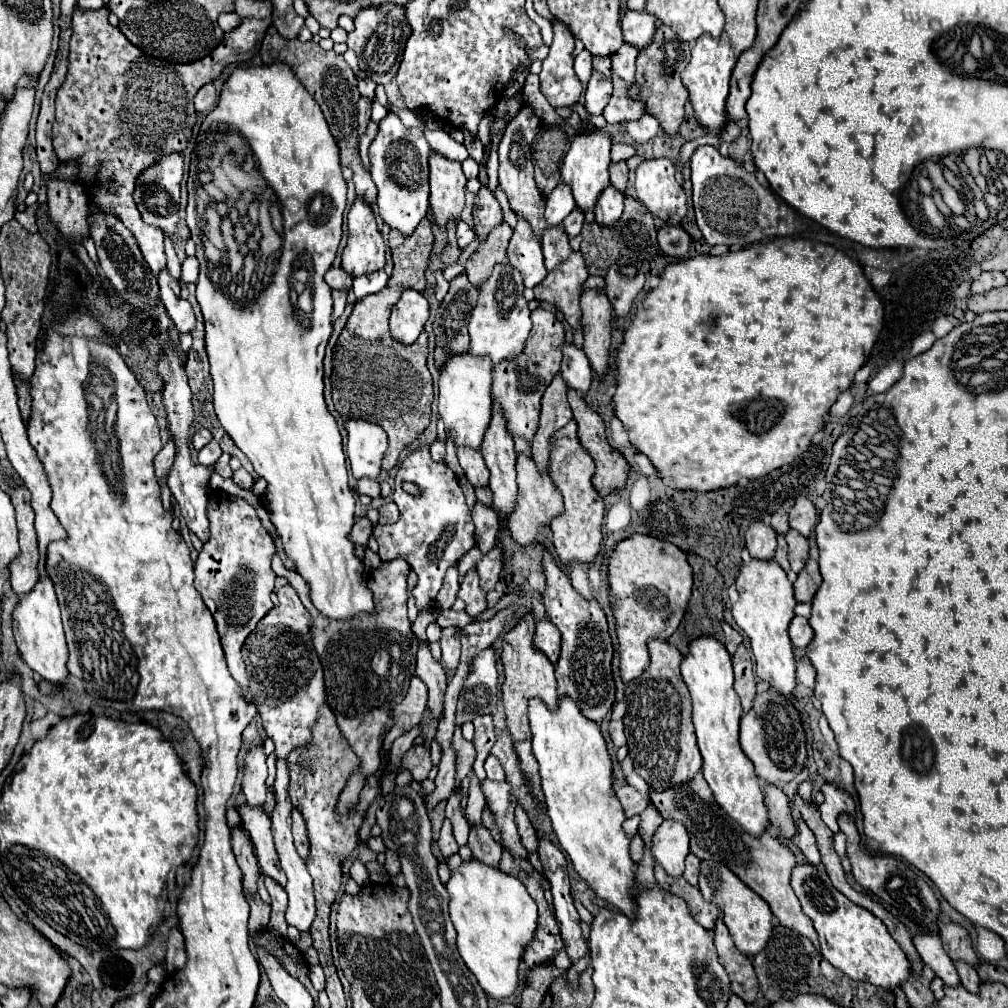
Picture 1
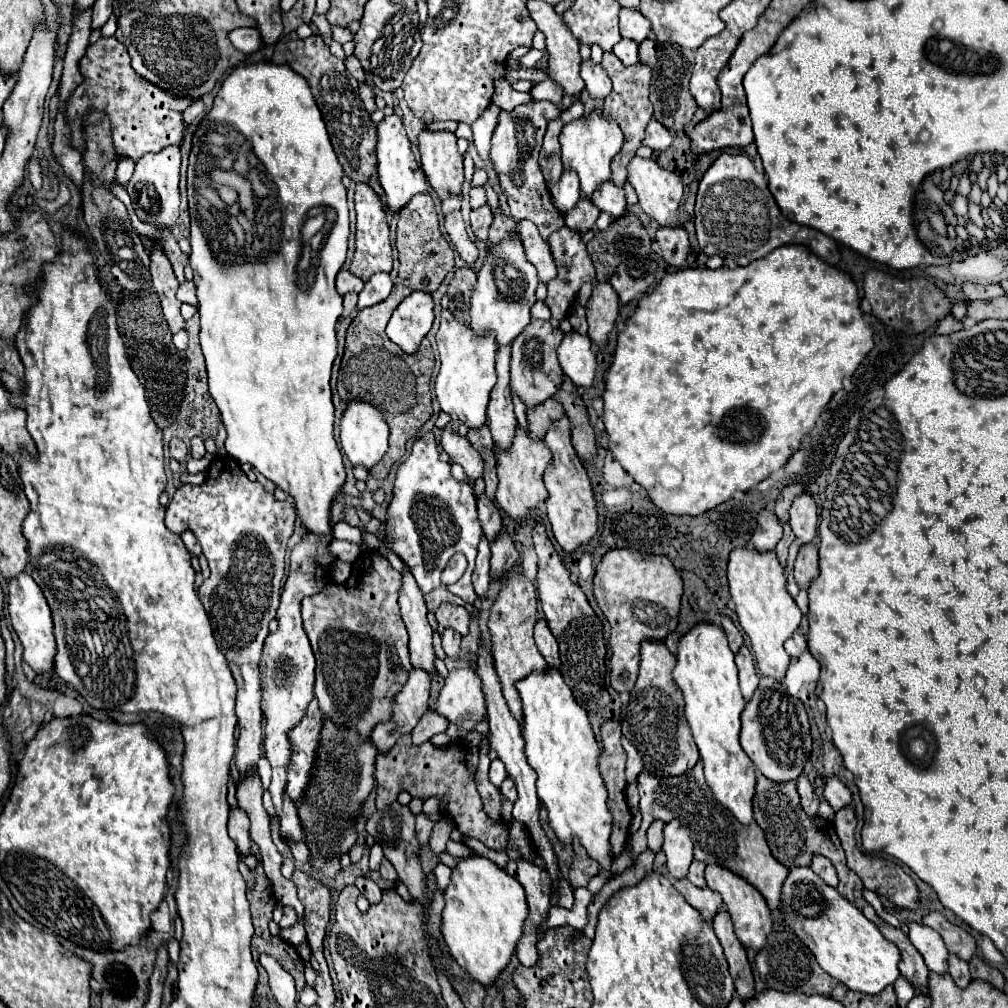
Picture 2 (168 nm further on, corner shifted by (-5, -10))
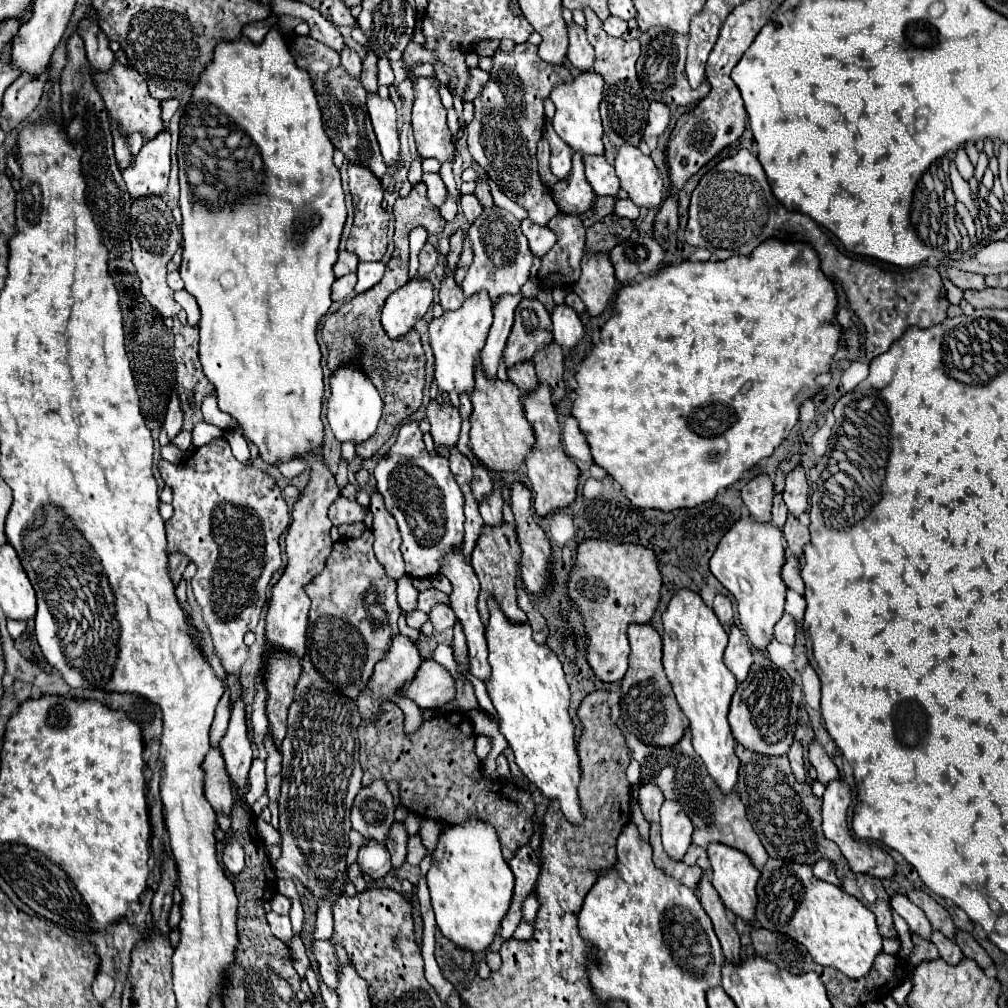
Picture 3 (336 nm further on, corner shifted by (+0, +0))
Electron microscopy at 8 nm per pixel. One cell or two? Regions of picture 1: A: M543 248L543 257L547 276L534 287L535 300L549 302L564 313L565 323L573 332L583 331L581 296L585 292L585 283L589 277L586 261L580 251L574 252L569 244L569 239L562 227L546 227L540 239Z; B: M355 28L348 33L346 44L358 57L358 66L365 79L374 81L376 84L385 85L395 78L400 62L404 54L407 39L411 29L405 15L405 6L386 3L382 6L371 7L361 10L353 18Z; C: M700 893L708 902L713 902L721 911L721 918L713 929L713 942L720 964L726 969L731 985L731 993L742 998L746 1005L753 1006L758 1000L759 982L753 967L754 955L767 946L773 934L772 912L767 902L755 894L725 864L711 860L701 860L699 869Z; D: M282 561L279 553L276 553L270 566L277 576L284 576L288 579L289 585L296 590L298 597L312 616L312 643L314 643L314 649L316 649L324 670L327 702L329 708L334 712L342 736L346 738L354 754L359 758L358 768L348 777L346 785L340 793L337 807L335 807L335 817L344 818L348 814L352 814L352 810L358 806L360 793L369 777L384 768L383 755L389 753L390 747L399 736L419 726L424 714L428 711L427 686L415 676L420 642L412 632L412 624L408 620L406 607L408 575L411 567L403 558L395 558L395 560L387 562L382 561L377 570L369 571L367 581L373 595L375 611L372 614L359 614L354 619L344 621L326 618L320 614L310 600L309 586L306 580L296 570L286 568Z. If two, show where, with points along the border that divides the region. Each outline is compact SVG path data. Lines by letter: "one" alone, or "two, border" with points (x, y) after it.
A: one
B: one
C: two, border (722, 918), (733, 944), (751, 958)
D: two, border (414, 676), (409, 680), (403, 698), (393, 709), (393, 724), (382, 740), (384, 753)

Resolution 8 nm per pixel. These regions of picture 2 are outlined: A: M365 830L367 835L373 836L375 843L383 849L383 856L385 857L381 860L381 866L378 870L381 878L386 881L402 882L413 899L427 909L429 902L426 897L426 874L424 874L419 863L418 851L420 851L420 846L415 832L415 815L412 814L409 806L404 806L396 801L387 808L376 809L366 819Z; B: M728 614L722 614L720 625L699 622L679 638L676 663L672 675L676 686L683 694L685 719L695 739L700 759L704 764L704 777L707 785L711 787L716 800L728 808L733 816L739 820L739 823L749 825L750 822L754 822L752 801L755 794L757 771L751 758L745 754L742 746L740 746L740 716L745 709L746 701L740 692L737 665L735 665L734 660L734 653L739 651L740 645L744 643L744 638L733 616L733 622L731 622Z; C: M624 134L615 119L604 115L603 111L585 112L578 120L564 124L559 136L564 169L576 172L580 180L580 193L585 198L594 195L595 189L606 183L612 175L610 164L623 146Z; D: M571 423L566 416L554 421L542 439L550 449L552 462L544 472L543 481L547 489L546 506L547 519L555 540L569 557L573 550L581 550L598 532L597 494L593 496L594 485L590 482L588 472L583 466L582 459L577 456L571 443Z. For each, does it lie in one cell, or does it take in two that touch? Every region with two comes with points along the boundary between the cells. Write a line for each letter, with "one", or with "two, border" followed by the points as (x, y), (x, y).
A: two, border (384, 858), (393, 866), (398, 880)
B: two, border (720, 625), (726, 639), (733, 653)
C: one
D: one

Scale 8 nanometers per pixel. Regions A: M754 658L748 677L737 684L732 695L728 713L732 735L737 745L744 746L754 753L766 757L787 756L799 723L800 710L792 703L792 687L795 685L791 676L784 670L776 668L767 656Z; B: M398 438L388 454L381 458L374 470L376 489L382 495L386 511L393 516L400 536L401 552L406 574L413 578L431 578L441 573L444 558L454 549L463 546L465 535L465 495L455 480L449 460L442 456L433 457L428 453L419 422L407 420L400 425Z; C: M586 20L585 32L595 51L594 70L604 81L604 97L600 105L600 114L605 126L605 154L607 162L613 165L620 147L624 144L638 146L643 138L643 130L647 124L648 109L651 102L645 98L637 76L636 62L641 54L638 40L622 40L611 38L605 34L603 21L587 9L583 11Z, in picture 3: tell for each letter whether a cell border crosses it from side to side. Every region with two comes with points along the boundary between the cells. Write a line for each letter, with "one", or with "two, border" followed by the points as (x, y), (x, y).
A: one
B: one
C: one

